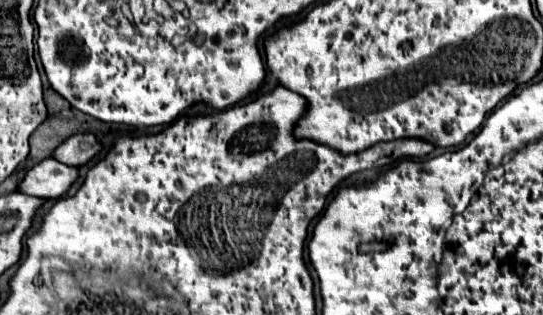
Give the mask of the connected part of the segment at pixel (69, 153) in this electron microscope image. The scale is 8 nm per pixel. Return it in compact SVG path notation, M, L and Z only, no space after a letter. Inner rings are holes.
M75 134L69 136L63 144L59 144L51 158L57 158L57 162L67 166L81 166L89 162L97 152L101 150L101 144L93 134Z

